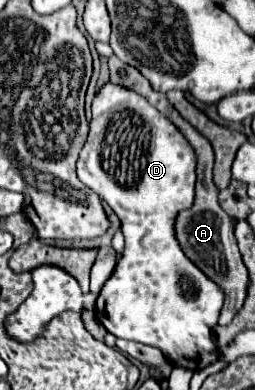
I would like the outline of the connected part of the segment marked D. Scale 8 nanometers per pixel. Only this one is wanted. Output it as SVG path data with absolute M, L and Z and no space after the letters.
M110 84L98 92L90 120L90 134L86 146L80 152L76 172L78 178L116 212L122 222L126 246L120 264L114 268L112 276L100 290L100 296L96 300L96 316L116 338L154 346L172 366L182 366L188 370L200 370L220 358L220 350L212 334L224 302L222 288L184 256L174 238L176 214L184 208L190 208L194 202L194 168L194 150L186 138L142 96Z

